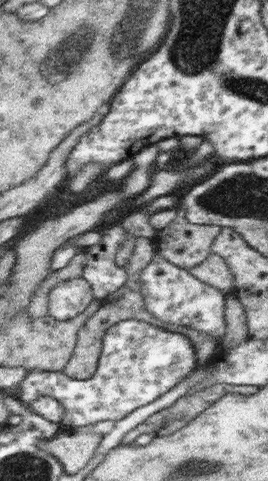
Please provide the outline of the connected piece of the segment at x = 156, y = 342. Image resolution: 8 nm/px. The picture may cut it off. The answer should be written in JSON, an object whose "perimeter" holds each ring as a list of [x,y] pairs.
{"perimeter":[[[145,320],[121,321],[109,328],[105,334],[98,370],[91,378],[86,380],[72,378],[64,371],[30,372],[20,383],[18,398],[28,406],[39,397],[53,397],[66,409],[62,428],[83,429],[99,421],[119,421],[133,413],[135,409],[157,401],[161,395],[169,393],[177,383],[181,383],[199,366],[195,346],[184,333],[166,330]]]}

